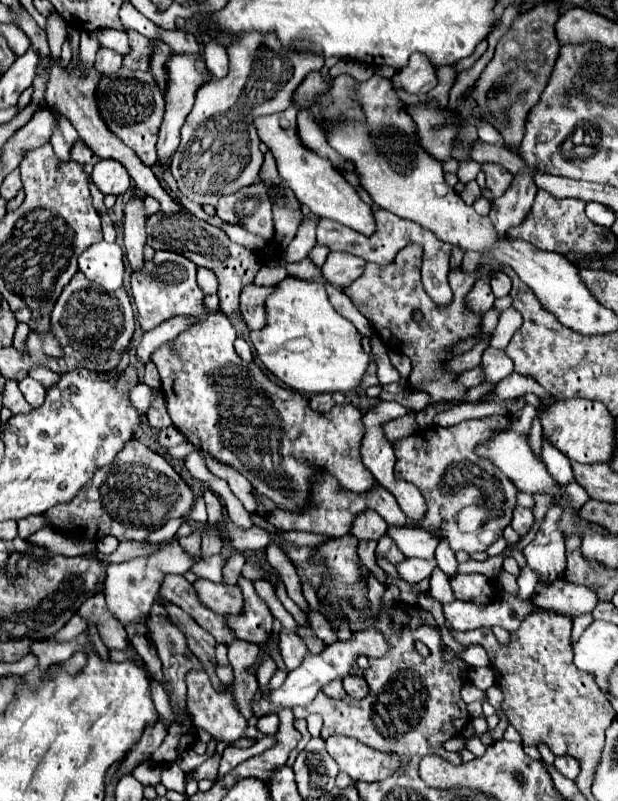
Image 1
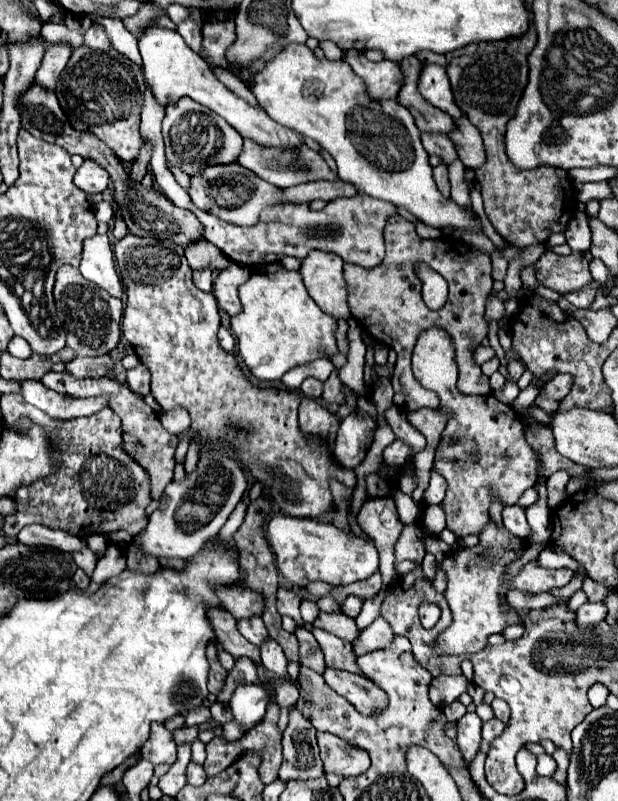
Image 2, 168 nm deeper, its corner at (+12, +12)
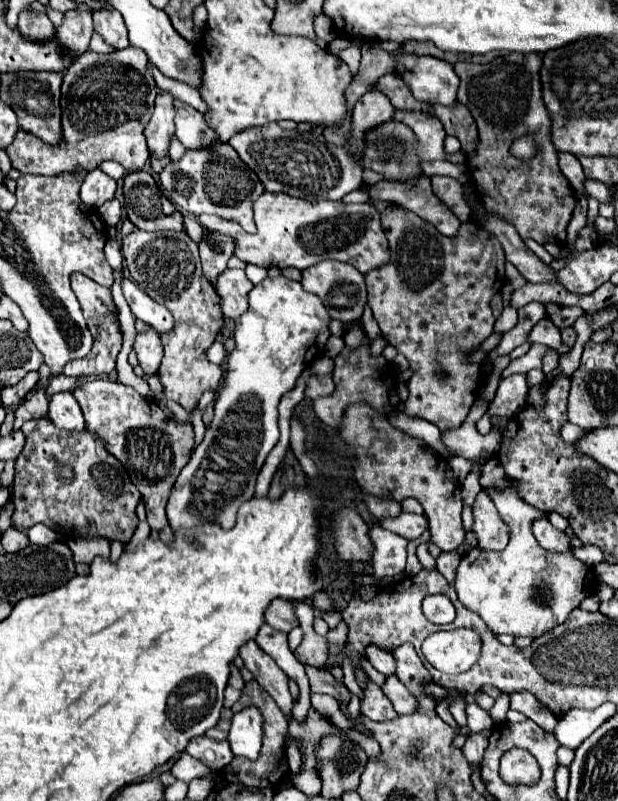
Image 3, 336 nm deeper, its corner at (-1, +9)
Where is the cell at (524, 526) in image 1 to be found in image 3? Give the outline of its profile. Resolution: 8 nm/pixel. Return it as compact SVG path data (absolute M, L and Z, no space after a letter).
M539 519L533 523L533 535L539 541L539 545L551 553L567 553L571 551L571 539L555 529L547 519Z

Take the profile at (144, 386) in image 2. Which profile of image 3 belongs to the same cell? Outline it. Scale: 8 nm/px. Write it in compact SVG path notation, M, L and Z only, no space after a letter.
M147 329L143 333L137 333L133 341L133 351L137 353L137 361L143 367L145 375L147 377L155 375L163 359L163 347L161 347L161 339L157 331Z

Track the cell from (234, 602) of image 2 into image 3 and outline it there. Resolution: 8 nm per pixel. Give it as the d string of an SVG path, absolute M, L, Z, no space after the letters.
M281 599L271 603L271 607L265 613L265 619L267 619L267 623L271 627L275 627L275 629L279 629L283 633L289 633L293 627L299 625L299 621L295 617L295 611L293 611L293 603L281 601Z

